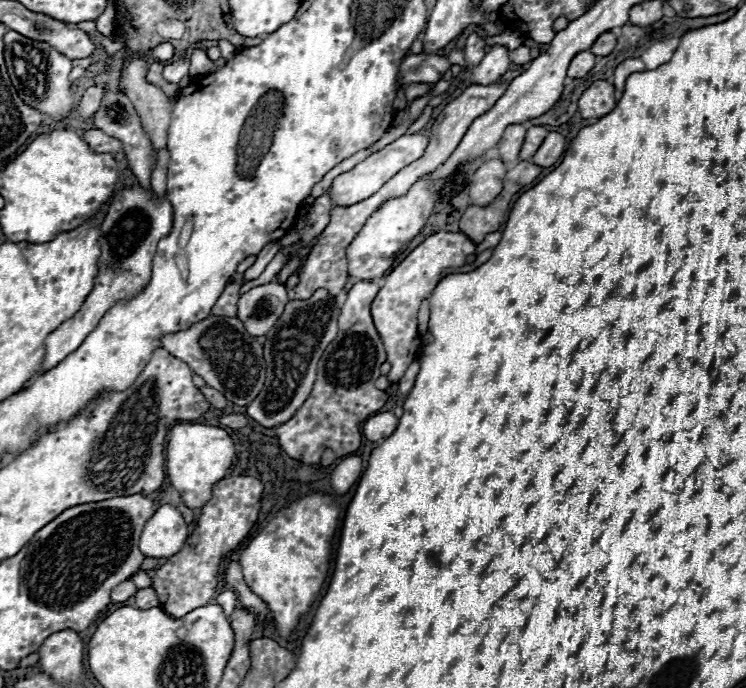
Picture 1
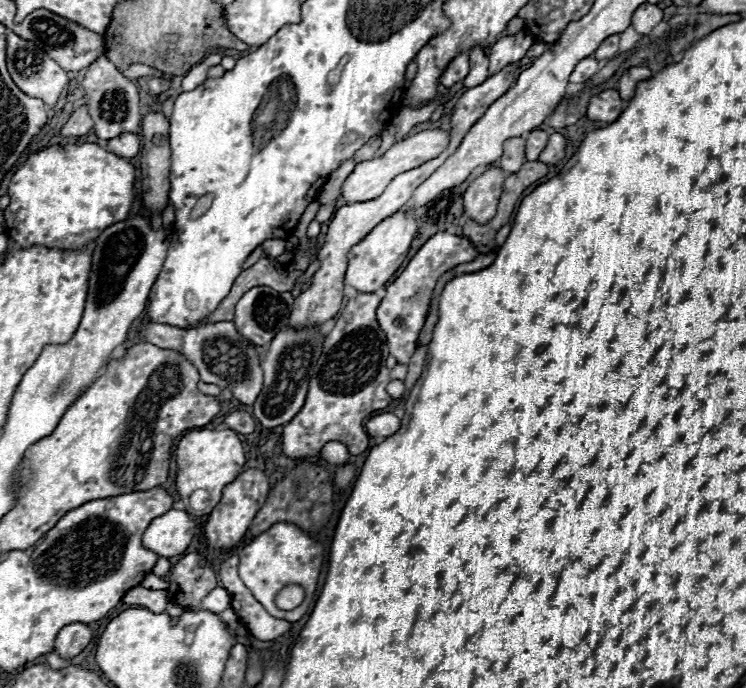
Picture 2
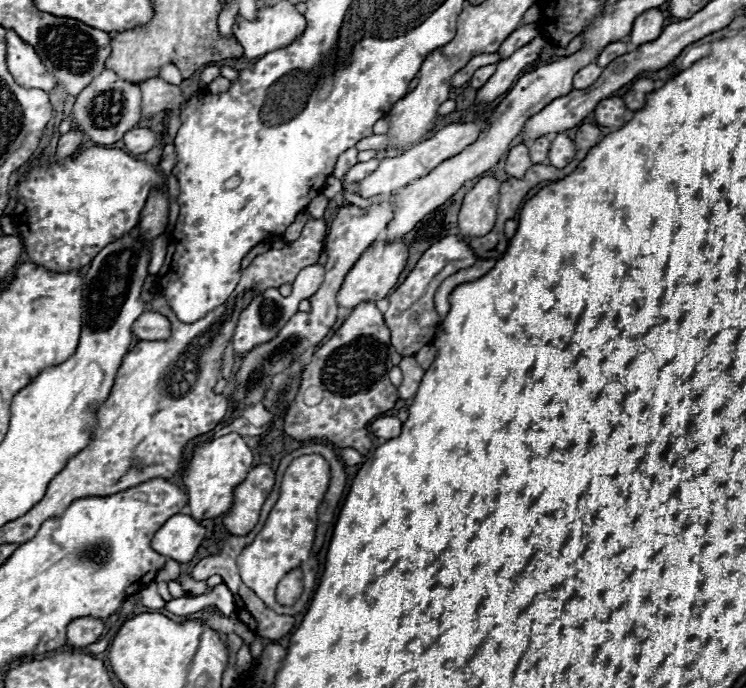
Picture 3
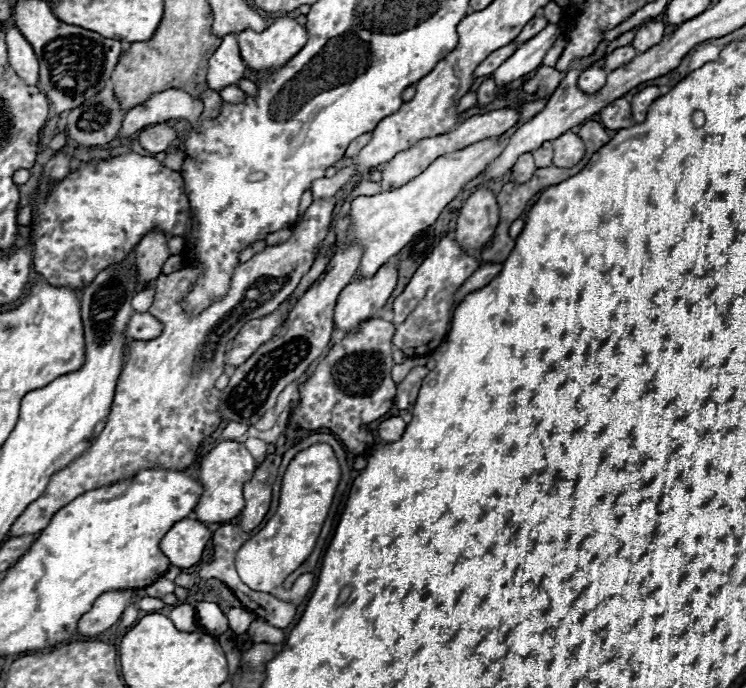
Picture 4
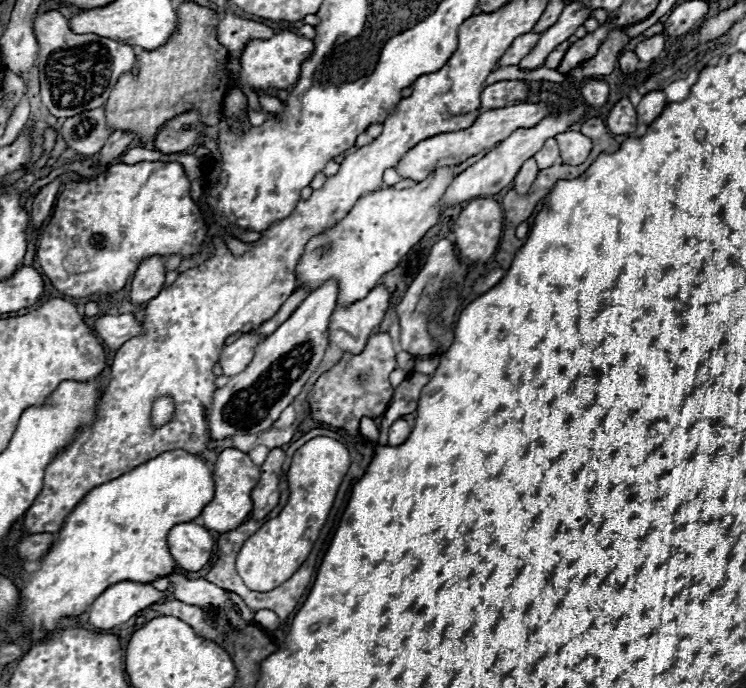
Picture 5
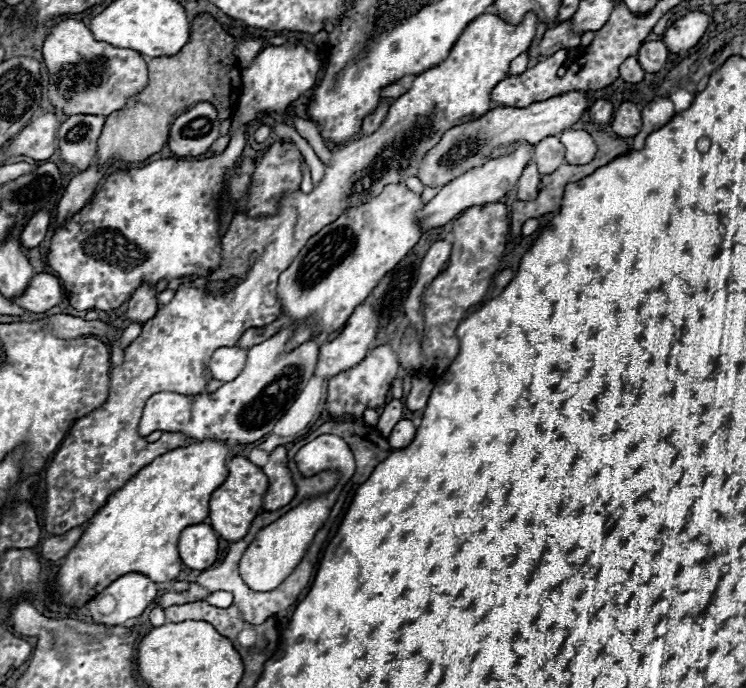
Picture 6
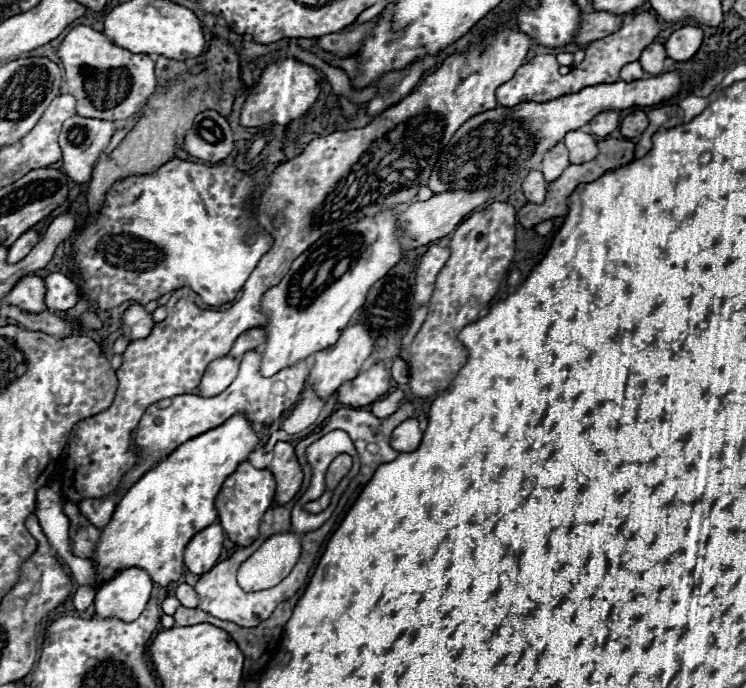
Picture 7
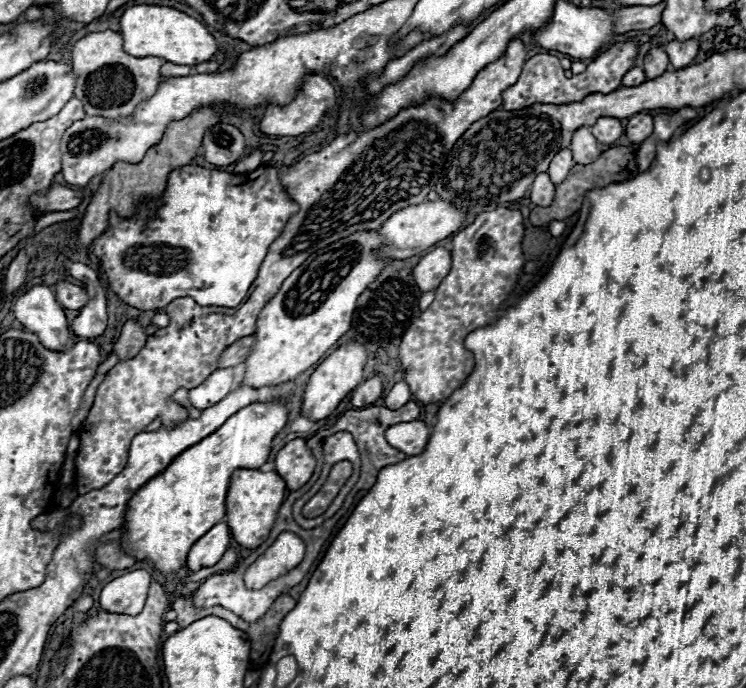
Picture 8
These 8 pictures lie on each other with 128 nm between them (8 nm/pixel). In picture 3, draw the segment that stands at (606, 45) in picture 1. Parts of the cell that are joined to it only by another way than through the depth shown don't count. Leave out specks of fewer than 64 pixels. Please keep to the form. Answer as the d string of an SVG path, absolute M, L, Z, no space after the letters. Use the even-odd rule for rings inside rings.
M612 42L612 44L608 44L608 46L602 50L602 54L598 56L598 64L600 64L602 68L606 68L612 60L616 60L616 56L622 56L624 52L628 52L628 44L624 44L624 42Z

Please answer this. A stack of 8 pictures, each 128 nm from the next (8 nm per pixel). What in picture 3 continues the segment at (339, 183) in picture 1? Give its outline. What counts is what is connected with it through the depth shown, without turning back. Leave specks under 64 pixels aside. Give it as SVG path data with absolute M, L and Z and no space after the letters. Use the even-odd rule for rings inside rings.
M478 118L474 122L464 122L464 124L450 124L450 126L440 128L430 138L404 150L402 154L398 154L394 158L382 158L380 166L372 174L358 180L358 194L362 198L372 198L378 194L392 194L394 190L400 190L402 186L410 184L412 180L426 176L436 164L448 160L448 156L456 156L456 152L462 152L468 144L472 144L472 140L476 140L476 136L480 134L480 128L484 128L484 118Z

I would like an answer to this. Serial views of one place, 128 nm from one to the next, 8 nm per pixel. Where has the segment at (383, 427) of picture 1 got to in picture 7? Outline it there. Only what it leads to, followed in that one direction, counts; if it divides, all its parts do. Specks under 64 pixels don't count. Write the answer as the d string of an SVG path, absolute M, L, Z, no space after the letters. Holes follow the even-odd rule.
M404 420L402 424L398 424L392 432L392 448L396 448L398 452L412 452L418 448L422 440L422 430L418 428L416 420Z

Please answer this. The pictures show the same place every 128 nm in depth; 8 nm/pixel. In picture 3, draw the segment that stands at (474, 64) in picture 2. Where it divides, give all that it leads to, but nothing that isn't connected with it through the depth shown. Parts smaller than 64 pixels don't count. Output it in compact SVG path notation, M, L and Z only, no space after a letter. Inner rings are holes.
M488 64L488 66L478 68L478 70L472 74L472 78L470 78L470 86L472 86L472 88L482 88L482 86L486 84L486 80L492 76L494 70L496 70L494 64Z

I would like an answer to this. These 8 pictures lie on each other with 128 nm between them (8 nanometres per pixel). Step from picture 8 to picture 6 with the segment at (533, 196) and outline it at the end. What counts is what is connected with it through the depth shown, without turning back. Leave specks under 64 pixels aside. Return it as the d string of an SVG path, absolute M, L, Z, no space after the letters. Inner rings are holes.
M528 164L518 180L518 198L532 200L532 196L536 196L538 192L538 184L540 184L540 172L536 164Z

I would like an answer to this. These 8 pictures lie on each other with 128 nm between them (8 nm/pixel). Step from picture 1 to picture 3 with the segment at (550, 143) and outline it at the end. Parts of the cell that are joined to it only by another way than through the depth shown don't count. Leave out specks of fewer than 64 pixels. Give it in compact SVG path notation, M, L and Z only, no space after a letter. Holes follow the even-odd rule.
M558 134L554 140L552 140L552 146L550 146L550 154L548 154L548 162L552 166L566 166L570 160L574 158L574 144L572 140L566 136L566 134Z

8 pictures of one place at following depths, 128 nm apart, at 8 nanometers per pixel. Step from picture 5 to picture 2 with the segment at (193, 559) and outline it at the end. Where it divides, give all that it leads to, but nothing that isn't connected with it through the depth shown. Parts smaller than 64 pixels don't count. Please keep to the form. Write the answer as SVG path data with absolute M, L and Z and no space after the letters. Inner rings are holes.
M168 510L166 514L154 518L142 536L144 548L156 552L158 556L172 558L184 554L198 526L192 522L190 514L184 510Z

